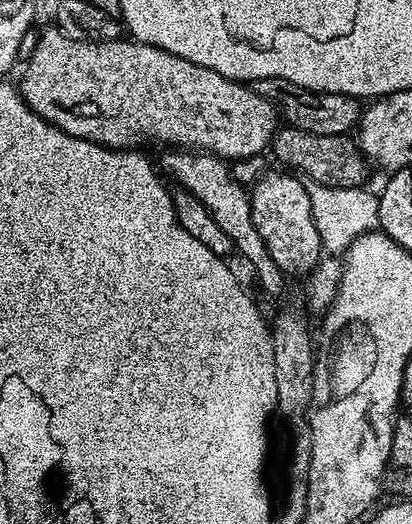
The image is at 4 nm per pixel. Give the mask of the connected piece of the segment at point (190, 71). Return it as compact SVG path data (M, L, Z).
M50 26L44 30L43 33L39 36L39 41L35 44L35 49L31 52L31 61L27 64L27 69L23 72L23 81L18 81L17 87L19 90L19 95L23 97L24 102L32 108L32 110L37 113L39 117L41 117L45 122L49 122L53 126L57 126L61 130L65 130L65 134L69 134L70 136L76 136L77 138L85 138L89 142L93 142L94 144L100 144L101 146L105 146L106 148L117 148L120 150L135 150L140 146L139 144L167 144L163 146L170 146L175 150L194 150L197 152L210 152L213 156L218 156L221 160L226 160L228 162L234 162L240 160L241 158L249 158L250 156L257 156L263 153L266 153L268 149L271 147L272 140L275 139L275 133L279 131L281 127L281 117L279 114L278 108L275 105L270 104L268 100L265 98L261 98L261 94L257 94L254 90L254 87L248 86L246 83L230 80L229 78L225 78L221 74L217 74L217 70L209 70L205 66L197 66L197 62L189 62L185 58L177 58L177 54L169 54L169 50L161 50L157 46L149 46L148 44L143 44L139 40L134 38L118 38L114 40L100 40L100 41L77 41L75 38L69 38L62 32L62 30L56 26Z

